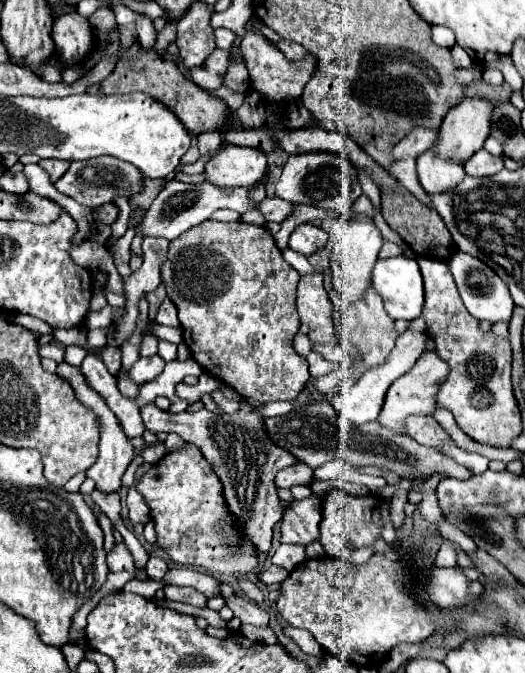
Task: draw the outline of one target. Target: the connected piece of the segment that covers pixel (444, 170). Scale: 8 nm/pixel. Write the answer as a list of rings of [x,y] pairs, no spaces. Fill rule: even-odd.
[[[434,149],[422,153],[416,161],[418,181],[428,195],[438,195],[460,185],[466,177],[464,167],[456,161],[448,161],[436,155]]]

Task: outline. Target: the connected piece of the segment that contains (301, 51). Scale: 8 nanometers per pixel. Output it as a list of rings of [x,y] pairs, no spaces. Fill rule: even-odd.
[[[282,39],[278,43],[273,44],[284,53],[287,59],[290,61],[298,61],[298,59],[302,59],[304,55],[308,55],[308,51],[302,47],[302,45],[298,45],[298,43],[292,43],[292,41],[286,41],[286,39]]]

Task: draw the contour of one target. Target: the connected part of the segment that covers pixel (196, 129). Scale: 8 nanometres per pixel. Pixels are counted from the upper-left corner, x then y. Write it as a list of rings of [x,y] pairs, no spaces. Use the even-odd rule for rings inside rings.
[[[138,43],[124,51],[114,73],[108,79],[104,79],[104,95],[130,93],[130,91],[144,91],[150,97],[162,101],[166,107],[172,107],[178,119],[194,135],[200,135],[208,129],[220,129],[220,123],[226,121],[226,105],[220,99],[212,97],[208,91],[196,87],[196,83],[186,79],[174,61],[164,61],[152,49],[140,51]]]

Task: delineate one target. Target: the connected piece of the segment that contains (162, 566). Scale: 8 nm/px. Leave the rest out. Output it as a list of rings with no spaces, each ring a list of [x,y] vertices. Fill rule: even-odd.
[[[150,557],[148,565],[146,565],[146,571],[148,571],[148,577],[154,579],[154,581],[162,581],[166,571],[168,571],[168,563],[160,557]]]

